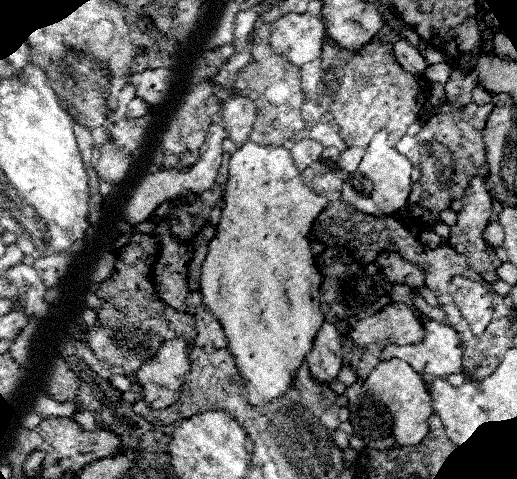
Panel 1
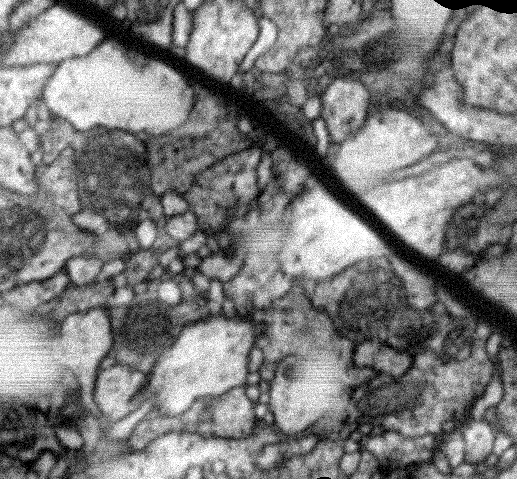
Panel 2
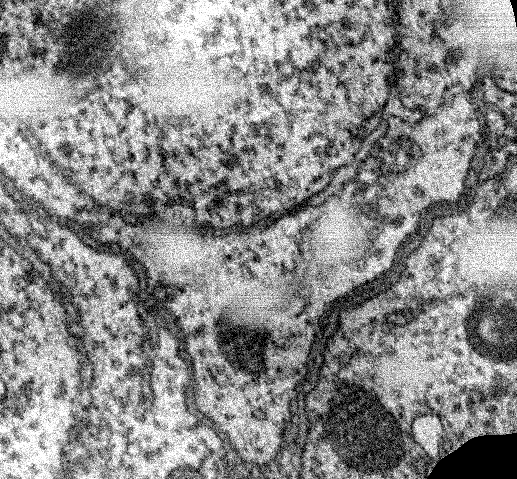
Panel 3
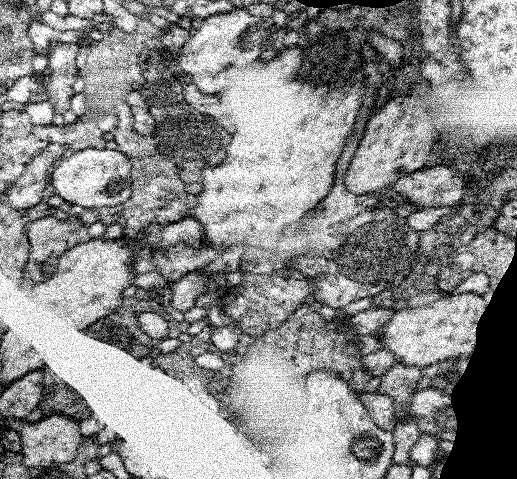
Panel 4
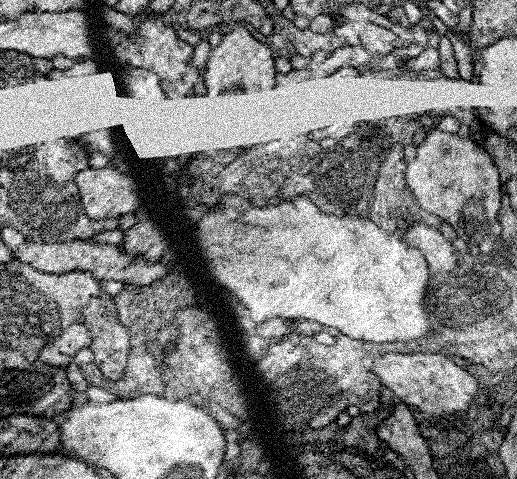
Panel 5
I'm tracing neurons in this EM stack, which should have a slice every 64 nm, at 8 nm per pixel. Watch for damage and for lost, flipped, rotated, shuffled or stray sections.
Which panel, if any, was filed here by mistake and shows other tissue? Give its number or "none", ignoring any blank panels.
3

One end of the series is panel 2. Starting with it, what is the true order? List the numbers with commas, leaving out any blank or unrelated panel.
2, 4, 5, 1

